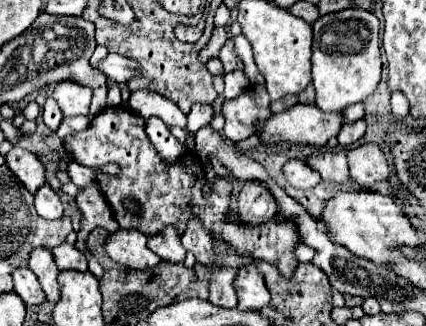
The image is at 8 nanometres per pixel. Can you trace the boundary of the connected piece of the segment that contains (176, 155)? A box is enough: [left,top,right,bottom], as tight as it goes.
[145,117,185,167]

